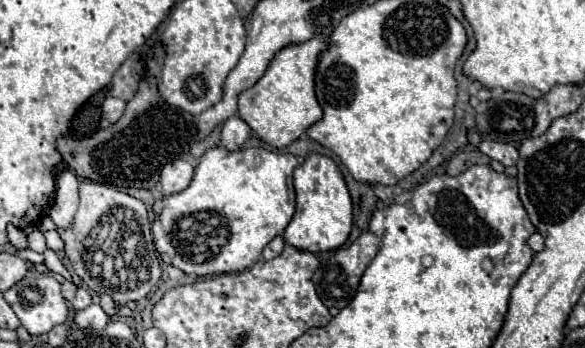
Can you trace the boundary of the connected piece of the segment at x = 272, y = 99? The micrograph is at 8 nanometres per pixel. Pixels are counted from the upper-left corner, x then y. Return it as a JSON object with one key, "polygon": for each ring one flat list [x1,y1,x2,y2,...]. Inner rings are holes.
{"polygon":[[329,28,319,30,309,42,279,50,259,82,251,90,239,94,239,118,245,120,251,132,265,144,271,144,273,148,285,148,305,134,313,122,321,120,321,106,313,94,313,70,317,66,317,54,325,50,327,40]]}

